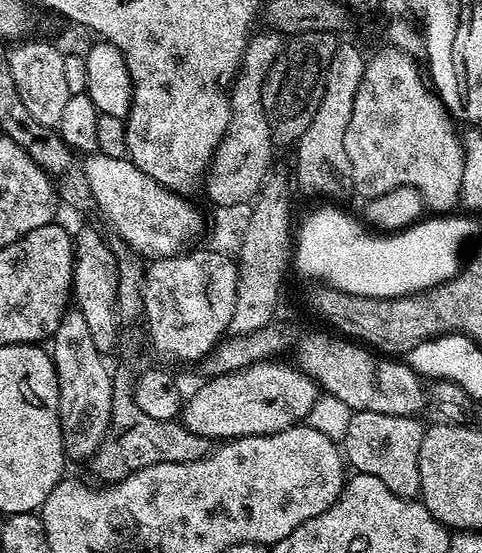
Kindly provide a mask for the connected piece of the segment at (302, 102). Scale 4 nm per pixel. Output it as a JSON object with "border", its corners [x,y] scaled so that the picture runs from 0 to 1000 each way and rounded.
{"border":[[[668,54],[624,58],[591,81],[568,108],[544,159],[544,195],[556,212],[566,259],[575,266],[604,266],[643,231],[660,188],[668,188],[668,166],[676,159],[676,130],[685,123],[685,101],[701,81],[695,60]]]}

